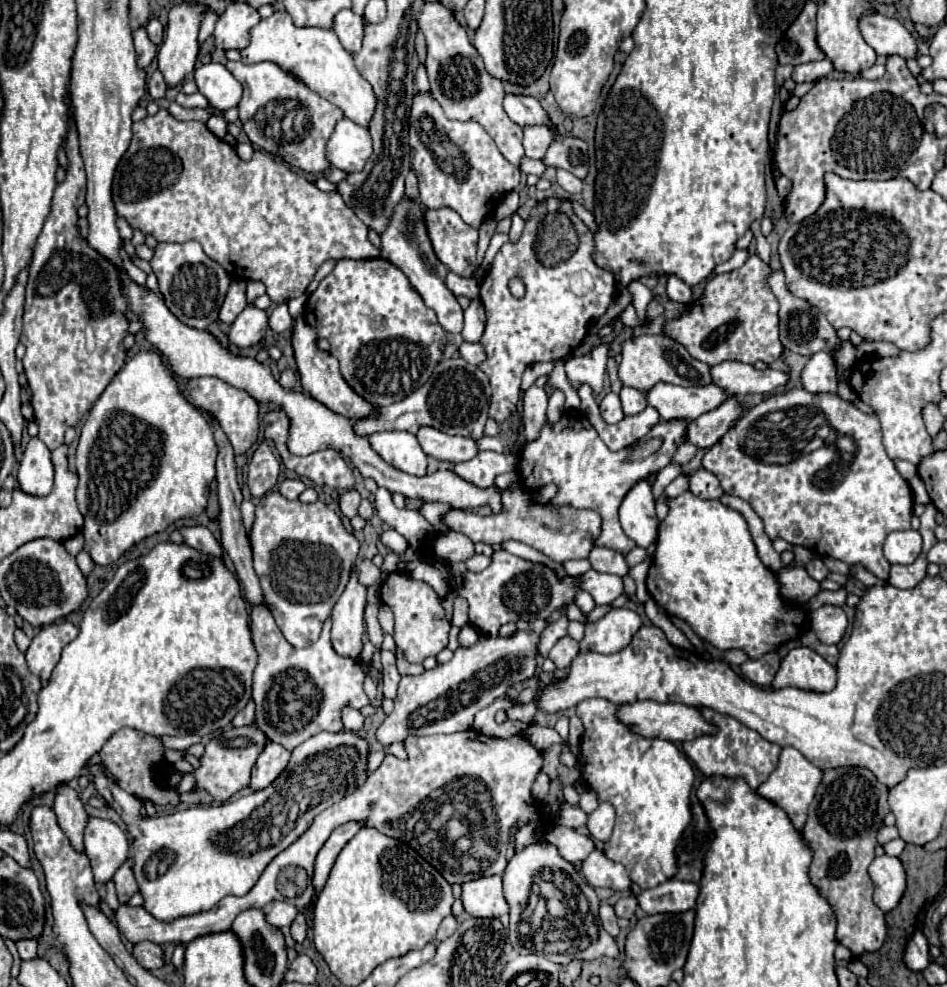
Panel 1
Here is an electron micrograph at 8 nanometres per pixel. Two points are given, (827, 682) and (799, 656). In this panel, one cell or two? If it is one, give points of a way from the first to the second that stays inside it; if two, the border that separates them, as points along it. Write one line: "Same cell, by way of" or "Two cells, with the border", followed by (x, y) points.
Same cell, by way of (826, 682)

